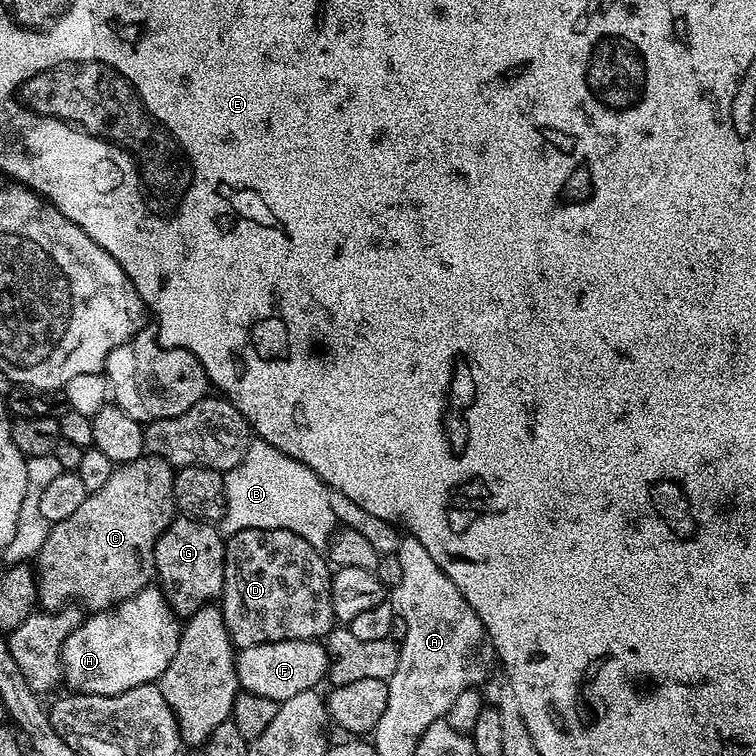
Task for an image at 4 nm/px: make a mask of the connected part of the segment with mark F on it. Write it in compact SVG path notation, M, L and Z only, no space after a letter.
M292 639L286 642L262 643L258 646L246 647L237 653L236 677L239 687L245 691L270 698L276 703L282 703L296 694L319 687L319 683L327 677L331 657L327 647L316 640Z

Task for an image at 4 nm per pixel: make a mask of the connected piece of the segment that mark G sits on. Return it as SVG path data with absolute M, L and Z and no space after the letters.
M176 518L172 524L158 538L156 543L155 575L168 604L177 617L193 616L205 604L211 604L224 590L224 545L225 537L211 523L191 518Z

